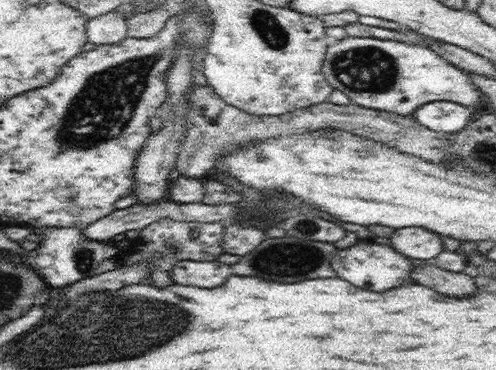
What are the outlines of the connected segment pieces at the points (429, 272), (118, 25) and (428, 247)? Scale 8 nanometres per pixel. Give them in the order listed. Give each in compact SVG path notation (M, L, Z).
M426 264L426 266L414 268L412 270L412 278L418 284L424 284L424 286L440 292L440 294L456 296L456 298L472 296L478 290L474 282L474 277L470 277L462 272L442 270L436 264Z
M111 11L88 21L86 32L89 47L102 44L120 44L126 37L130 16Z
M404 227L389 236L390 242L396 252L408 256L408 258L436 258L444 246L438 234L426 230L426 228Z

